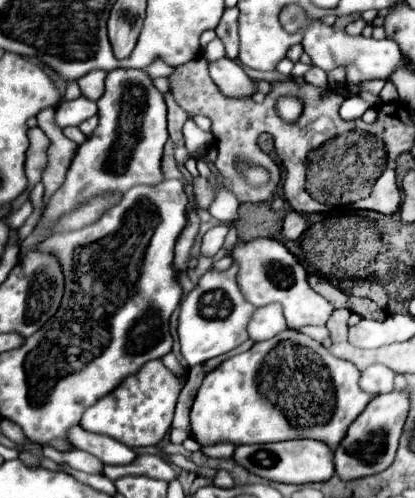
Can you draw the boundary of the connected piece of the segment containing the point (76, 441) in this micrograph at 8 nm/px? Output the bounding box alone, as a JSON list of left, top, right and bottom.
[69,424,135,464]

